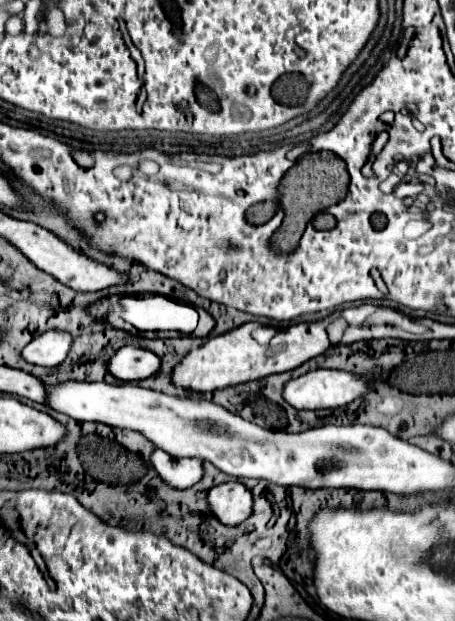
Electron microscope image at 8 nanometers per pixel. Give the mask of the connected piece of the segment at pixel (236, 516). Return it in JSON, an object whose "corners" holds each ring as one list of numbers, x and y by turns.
{"corners":[[240,481,222,483,208,491,208,505,220,523,234,527,250,517,252,493]]}

